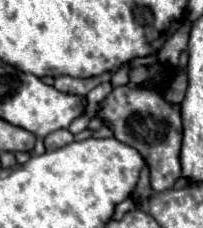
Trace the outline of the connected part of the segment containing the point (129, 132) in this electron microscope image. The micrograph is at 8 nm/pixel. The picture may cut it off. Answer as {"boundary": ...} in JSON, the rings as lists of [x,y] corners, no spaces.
{"boundary":[[[116,86],[100,104],[96,118],[100,118],[116,140],[138,150],[150,168],[150,188],[152,192],[164,192],[174,186],[182,176],[180,166],[180,146],[182,146],[182,116],[180,104],[172,104],[164,98],[162,88],[154,86]]]}

